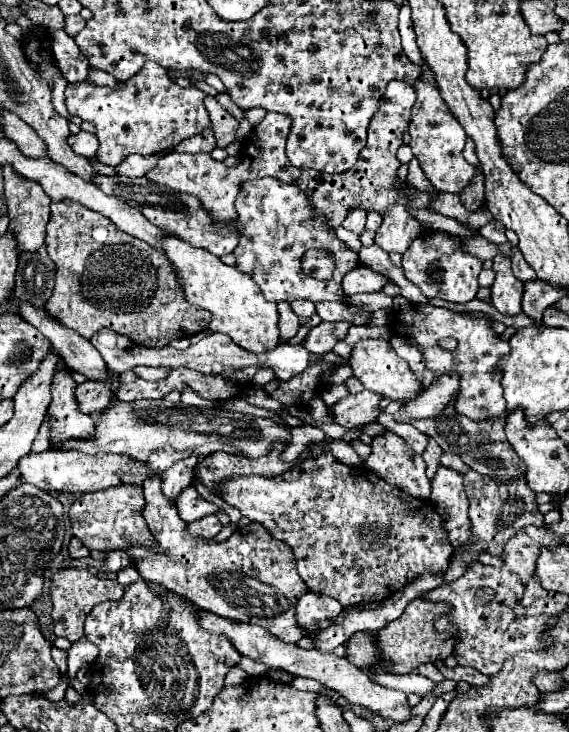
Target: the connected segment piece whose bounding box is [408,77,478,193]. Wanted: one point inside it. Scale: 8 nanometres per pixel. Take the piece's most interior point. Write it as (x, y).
(437, 139)

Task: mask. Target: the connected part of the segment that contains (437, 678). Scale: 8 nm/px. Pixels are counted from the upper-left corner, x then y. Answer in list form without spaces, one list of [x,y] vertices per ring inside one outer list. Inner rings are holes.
[[[422,663],[418,669],[416,669],[416,673],[420,673],[420,675],[424,675],[424,677],[428,677],[428,679],[432,679],[434,683],[440,683],[444,677],[442,677],[442,673],[432,665],[432,663]]]

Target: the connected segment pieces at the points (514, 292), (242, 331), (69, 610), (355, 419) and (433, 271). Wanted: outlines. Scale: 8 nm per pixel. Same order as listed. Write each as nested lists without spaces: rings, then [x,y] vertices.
[[[496,255],[492,271],[496,279],[492,283],[492,303],[502,315],[520,315],[522,313],[522,283],[512,275],[510,259],[506,255]]]
[[[162,237],[162,251],[170,259],[180,289],[188,303],[200,305],[212,313],[208,333],[226,333],[236,345],[252,353],[264,353],[278,345],[278,307],[264,299],[254,279],[244,275],[238,267],[230,267],[210,251],[196,249],[178,237]]]
[[[66,567],[58,573],[54,573],[52,577],[52,619],[54,619],[54,633],[58,637],[66,637],[70,641],[76,641],[84,635],[84,619],[90,613],[90,609],[98,603],[104,601],[116,601],[122,599],[124,589],[120,583],[112,581],[112,579],[98,579],[96,575],[92,575],[88,569],[74,569],[74,567]]]
[[[362,391],[358,395],[348,395],[332,407],[332,415],[338,425],[352,429],[352,427],[376,421],[380,401],[382,401],[380,395],[370,393],[370,391]]]
[[[422,231],[422,235],[412,241],[410,249],[402,255],[402,269],[406,279],[412,281],[428,299],[440,297],[450,303],[466,303],[472,301],[480,289],[478,275],[482,269],[482,261],[462,251],[462,247],[444,231]]]

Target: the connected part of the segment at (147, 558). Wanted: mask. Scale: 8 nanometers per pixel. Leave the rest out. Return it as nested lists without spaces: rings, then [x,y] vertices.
[[[160,475],[142,483],[146,497],[144,519],[156,541],[150,549],[132,547],[126,551],[134,557],[134,567],[142,579],[160,583],[220,617],[260,625],[278,639],[298,643],[306,637],[308,631],[300,631],[300,627],[296,627],[296,603],[308,587],[304,587],[304,581],[296,573],[292,549],[286,543],[272,539],[268,529],[260,523],[250,523],[248,527],[234,531],[234,535],[222,543],[192,537],[184,531],[184,521],[180,519],[174,503],[164,499],[160,483]]]

